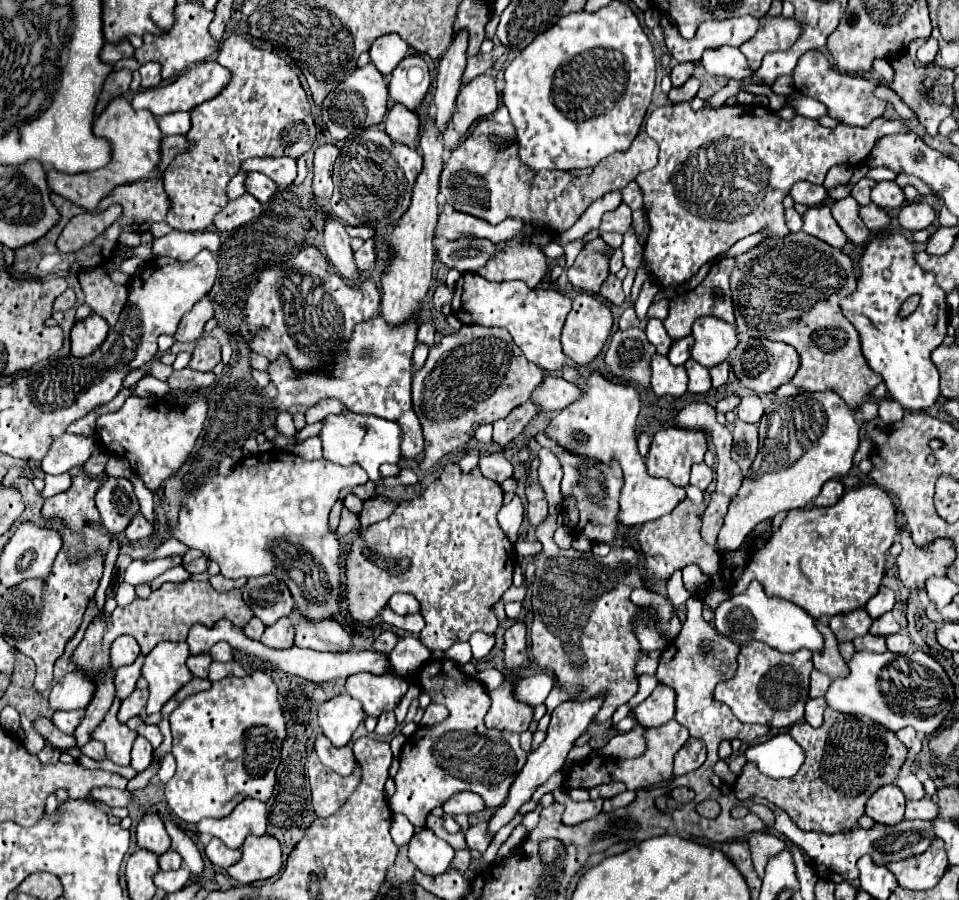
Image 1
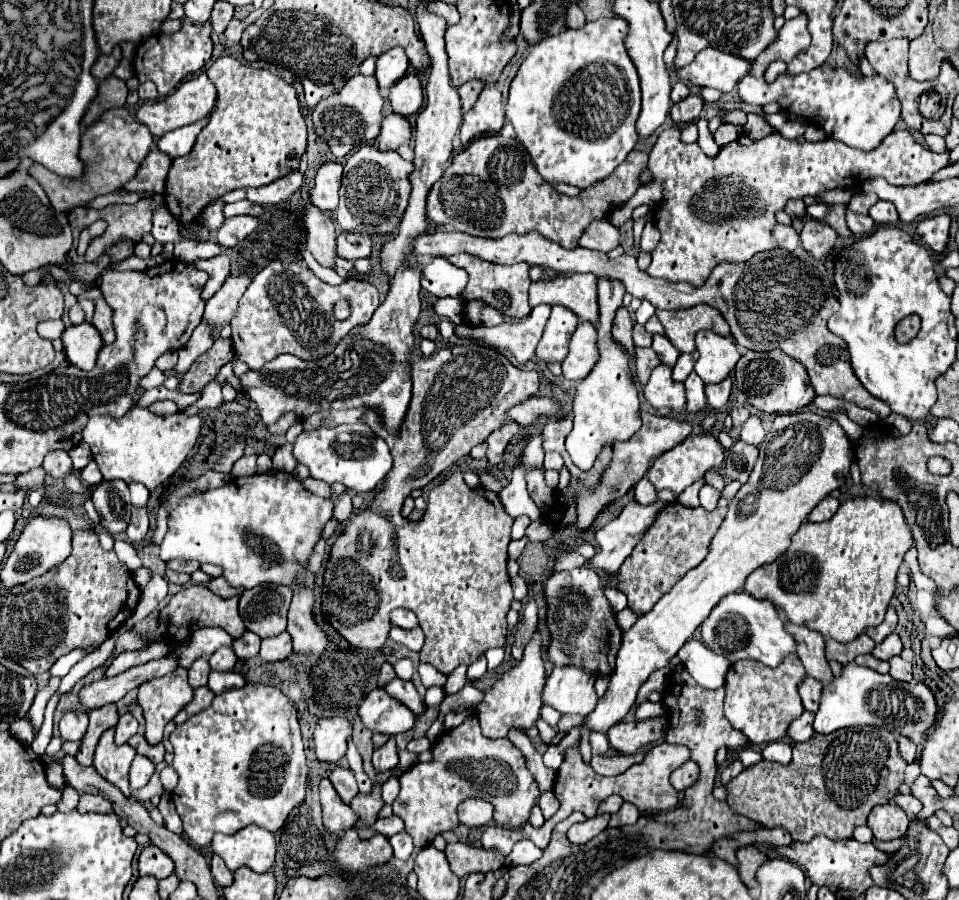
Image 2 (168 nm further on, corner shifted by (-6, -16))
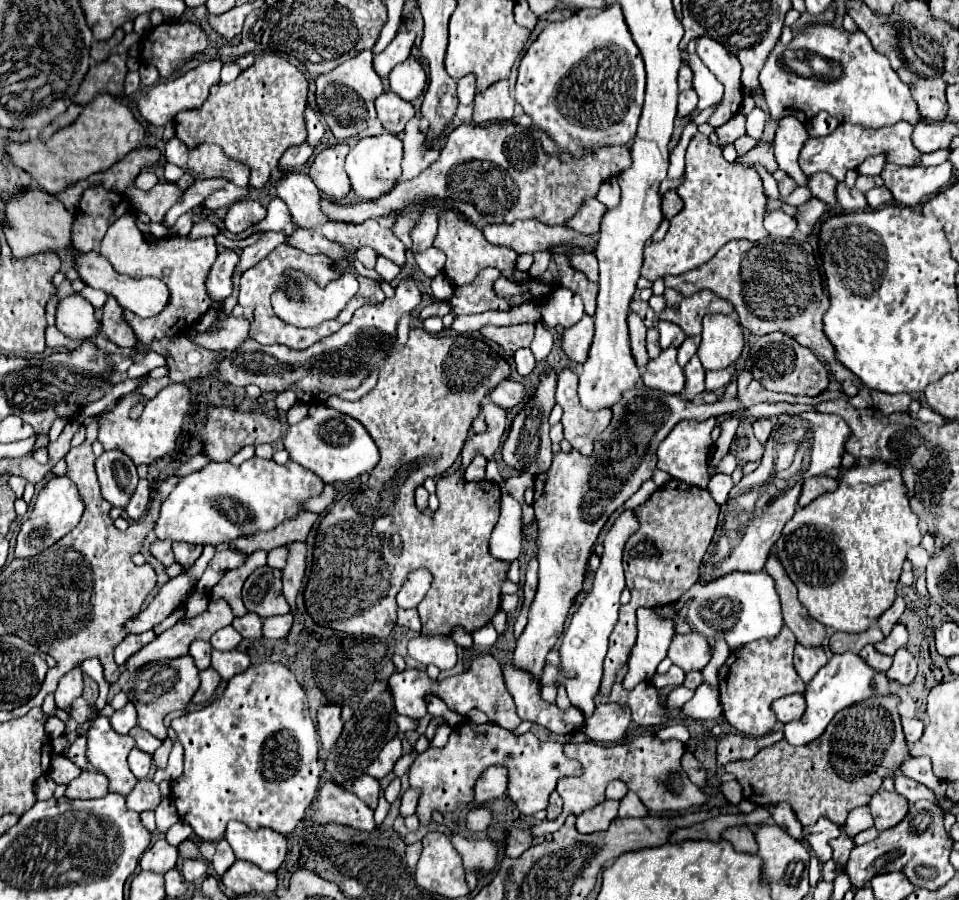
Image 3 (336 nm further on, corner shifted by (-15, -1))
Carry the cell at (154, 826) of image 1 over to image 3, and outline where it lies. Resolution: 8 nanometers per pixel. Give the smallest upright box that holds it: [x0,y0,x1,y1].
[140,839,178,875]

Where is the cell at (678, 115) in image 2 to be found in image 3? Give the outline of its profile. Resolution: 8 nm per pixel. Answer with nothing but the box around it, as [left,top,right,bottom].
[678,89,698,117]

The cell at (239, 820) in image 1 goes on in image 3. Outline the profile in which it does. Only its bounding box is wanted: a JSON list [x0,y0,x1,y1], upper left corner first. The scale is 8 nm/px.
[226,821,286,873]

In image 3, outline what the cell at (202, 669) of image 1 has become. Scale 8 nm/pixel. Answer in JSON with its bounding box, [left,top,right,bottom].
[190,641,212,669]

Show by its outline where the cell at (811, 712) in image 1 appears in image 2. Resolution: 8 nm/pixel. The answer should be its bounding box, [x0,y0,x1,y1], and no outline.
[787,712,815,742]

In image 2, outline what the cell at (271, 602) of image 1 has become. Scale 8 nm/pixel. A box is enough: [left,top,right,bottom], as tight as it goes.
[239,584,291,638]

